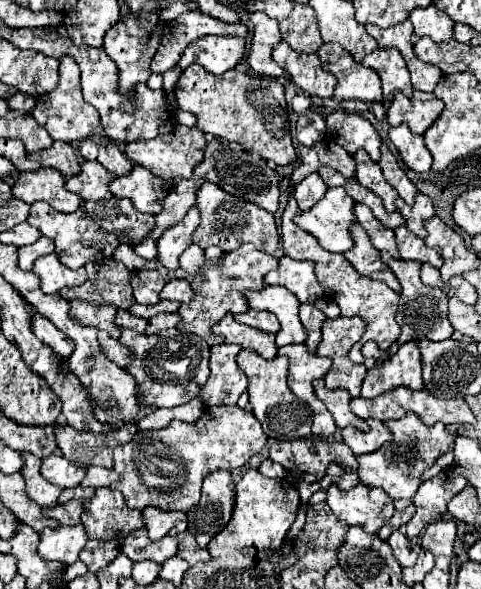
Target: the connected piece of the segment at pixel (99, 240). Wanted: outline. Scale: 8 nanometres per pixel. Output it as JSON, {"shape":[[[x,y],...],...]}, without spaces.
{"shape":[[[36,201],[30,207],[28,223],[36,225],[42,235],[50,237],[56,243],[58,259],[70,269],[80,269],[90,261],[102,261],[104,257],[110,257],[114,253],[114,249],[120,245],[118,237],[114,233],[100,229],[94,223],[94,219],[90,219],[82,209],[78,209],[74,213],[60,213],[56,209],[52,209],[46,201]]]}

